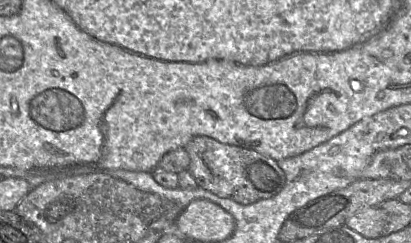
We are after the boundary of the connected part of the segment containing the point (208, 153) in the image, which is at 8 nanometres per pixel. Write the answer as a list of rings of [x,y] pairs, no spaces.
[[[195,136],[184,147],[190,157],[188,170],[198,186],[213,194],[248,205],[277,195],[286,184],[278,161],[254,150],[221,143],[209,136]]]

